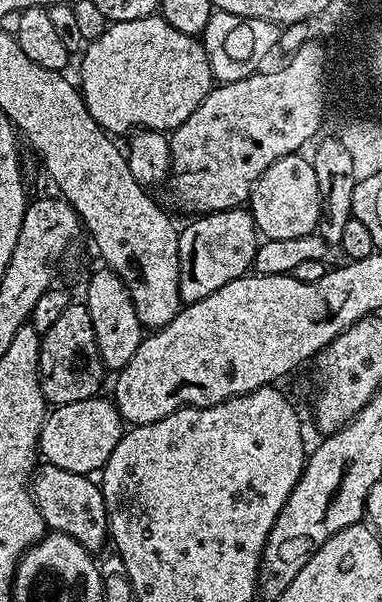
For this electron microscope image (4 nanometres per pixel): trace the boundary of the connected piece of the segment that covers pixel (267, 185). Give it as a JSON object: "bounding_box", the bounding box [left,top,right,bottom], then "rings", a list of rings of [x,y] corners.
{"bounding_box":[249,154,323,238],"rings":[[[303,154],[282,156],[257,182],[251,191],[249,211],[259,228],[260,237],[301,238],[312,235],[319,226],[319,213],[323,211],[323,199],[319,193],[319,183],[315,165]]]}

